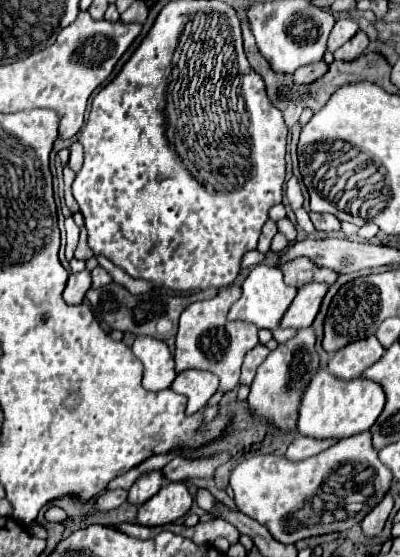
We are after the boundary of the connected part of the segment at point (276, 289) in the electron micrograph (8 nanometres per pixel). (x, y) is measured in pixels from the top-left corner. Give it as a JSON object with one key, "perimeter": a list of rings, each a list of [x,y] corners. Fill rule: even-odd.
{"perimeter":[[[257,264],[251,270],[251,274],[247,276],[247,280],[243,282],[243,296],[231,306],[229,320],[247,320],[247,322],[255,324],[257,328],[267,328],[267,330],[273,332],[273,338],[281,344],[297,333],[296,330],[291,328],[281,328],[281,318],[283,318],[285,310],[289,308],[289,304],[293,302],[295,294],[297,294],[297,288],[287,286],[283,282],[283,272],[277,266]]]}

